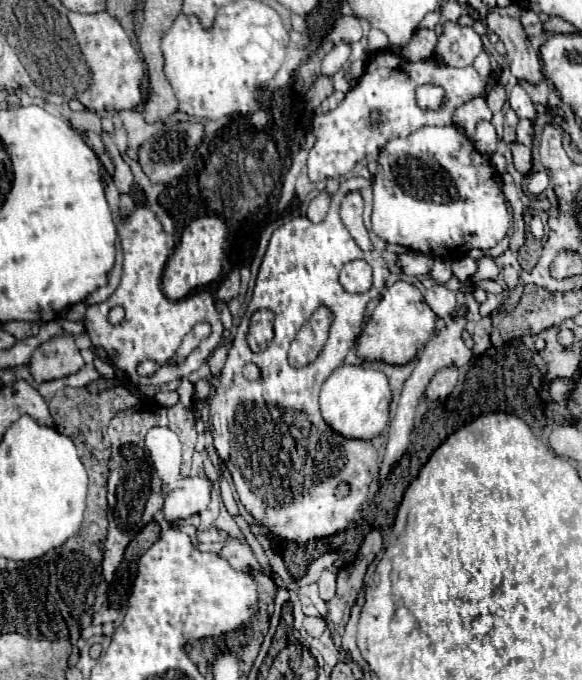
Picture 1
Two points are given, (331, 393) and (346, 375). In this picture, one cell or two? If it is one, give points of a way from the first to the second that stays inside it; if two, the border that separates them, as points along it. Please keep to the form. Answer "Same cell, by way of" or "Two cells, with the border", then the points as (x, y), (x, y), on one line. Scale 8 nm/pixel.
Same cell, by way of (339, 383)

